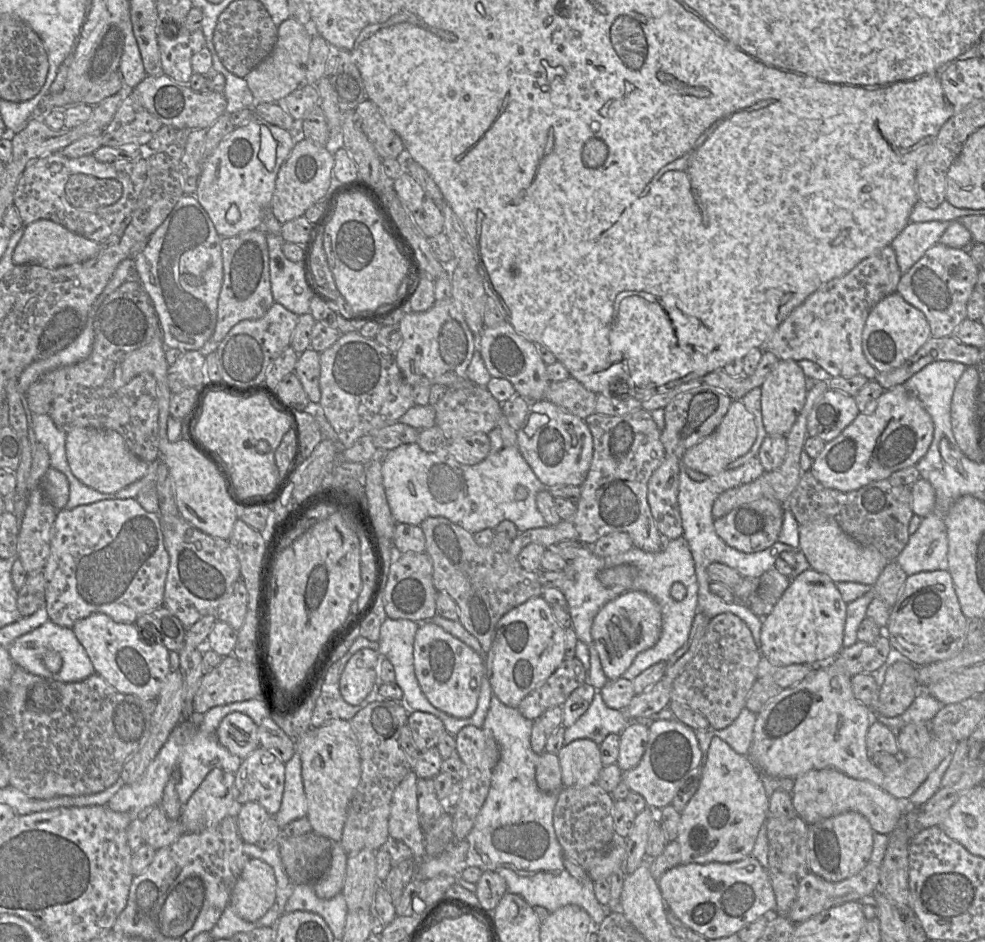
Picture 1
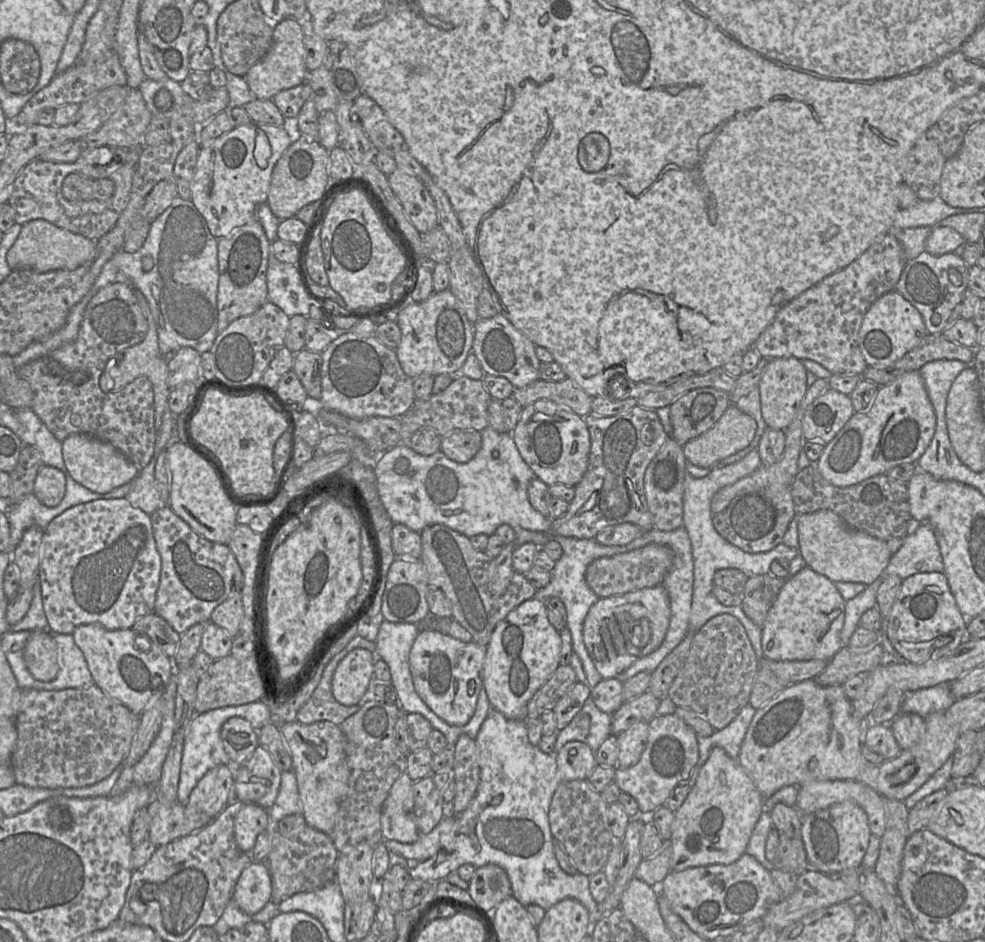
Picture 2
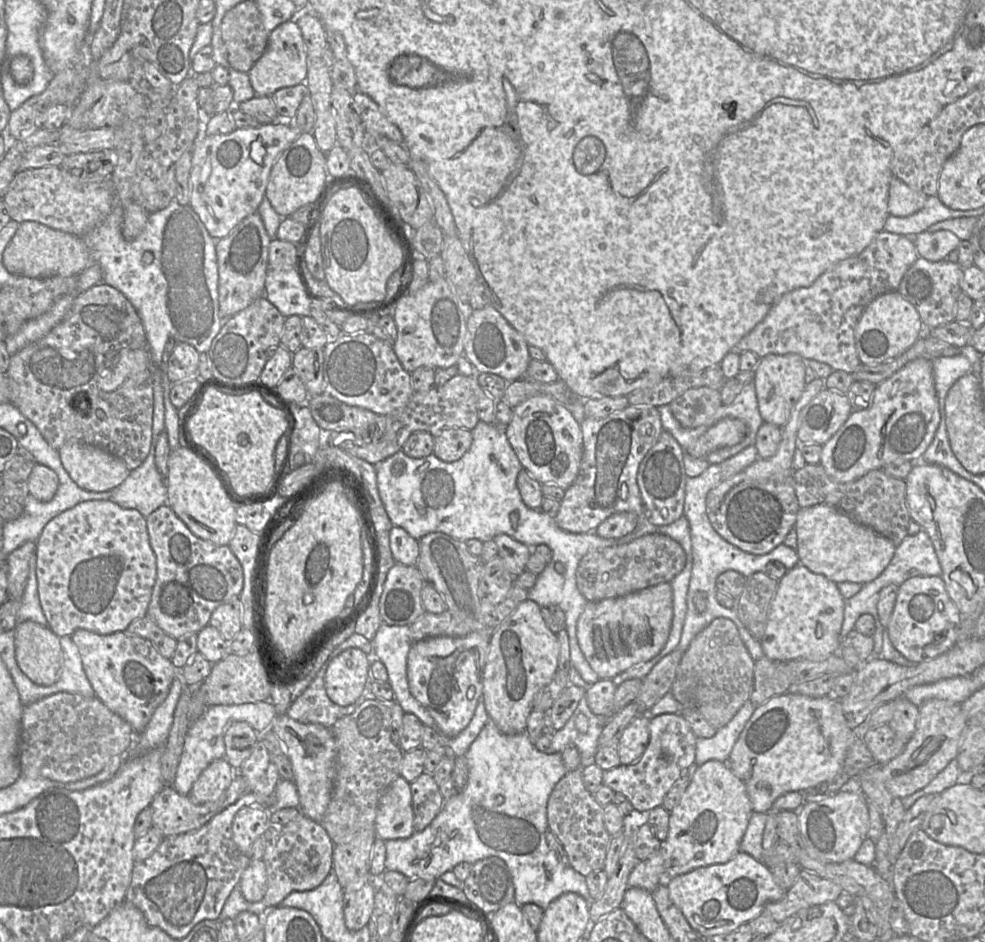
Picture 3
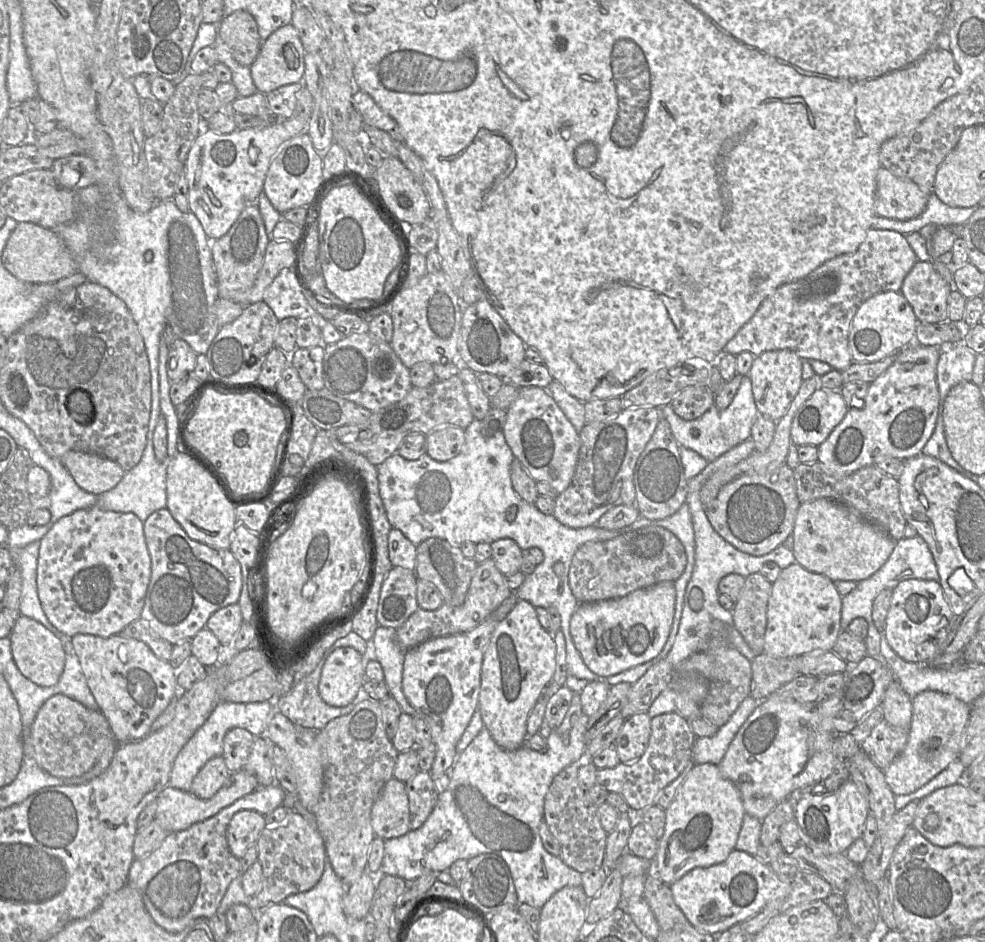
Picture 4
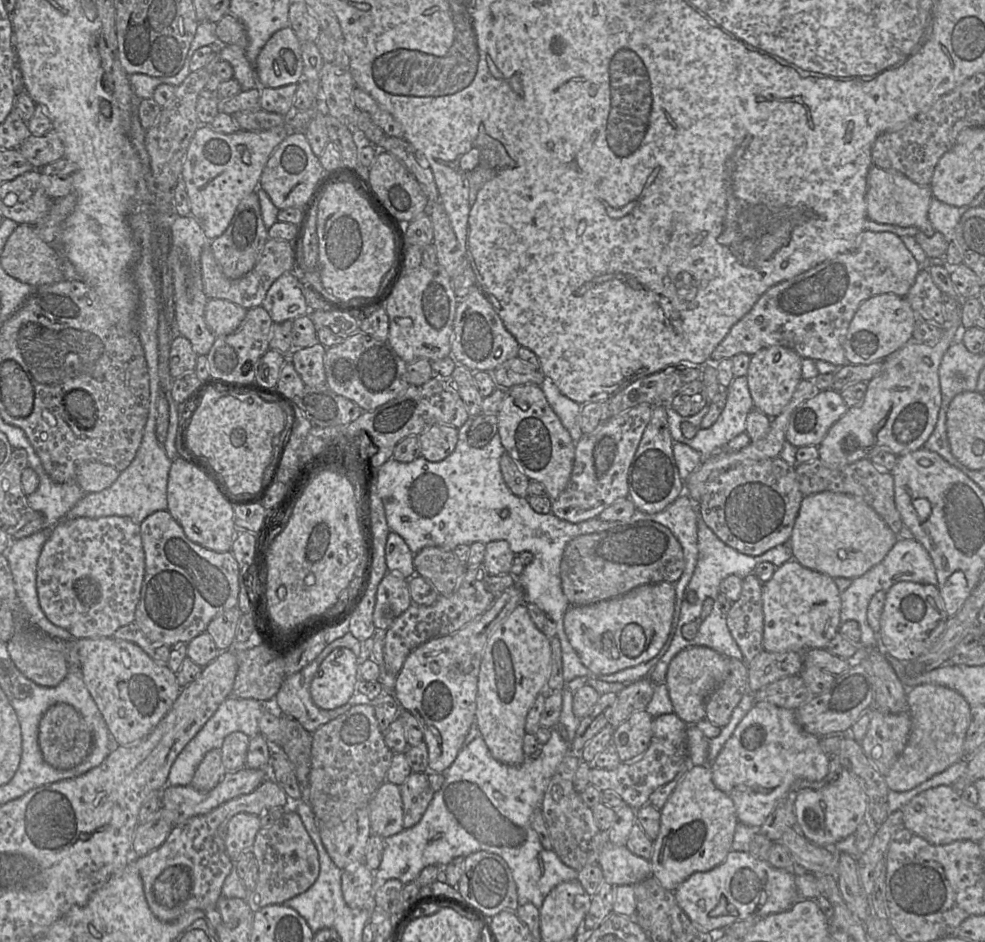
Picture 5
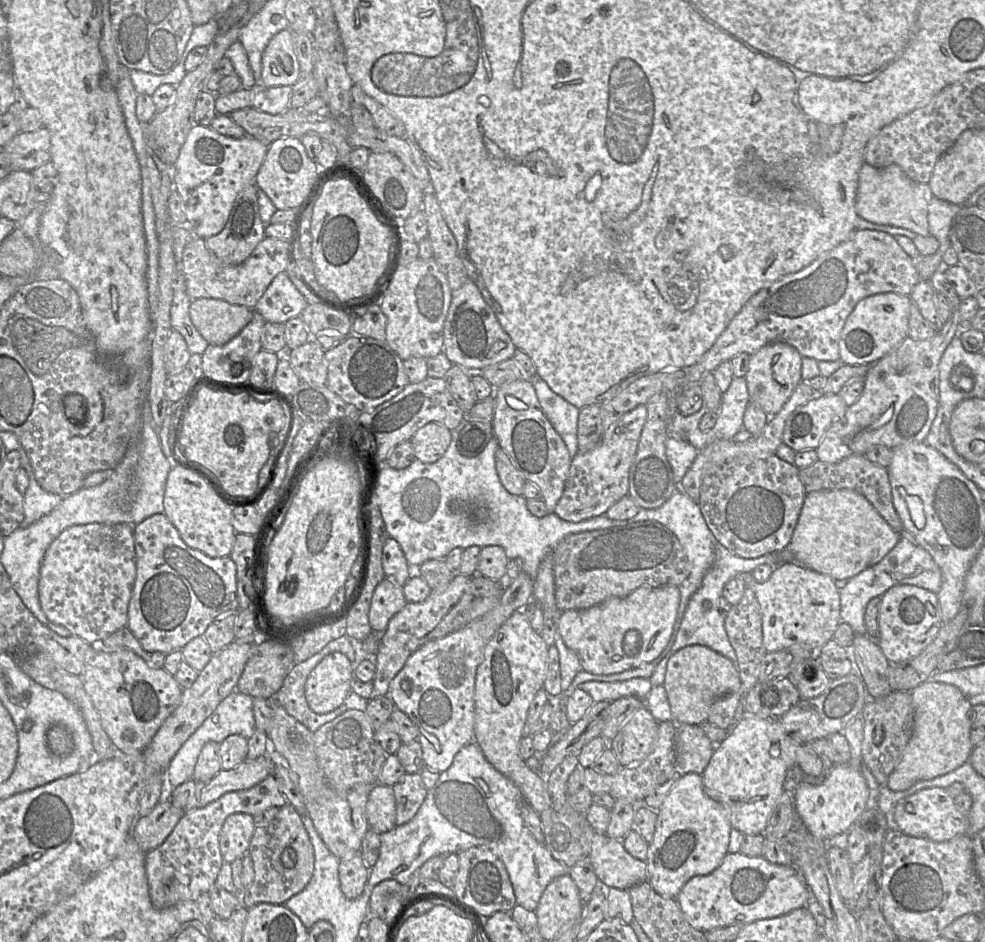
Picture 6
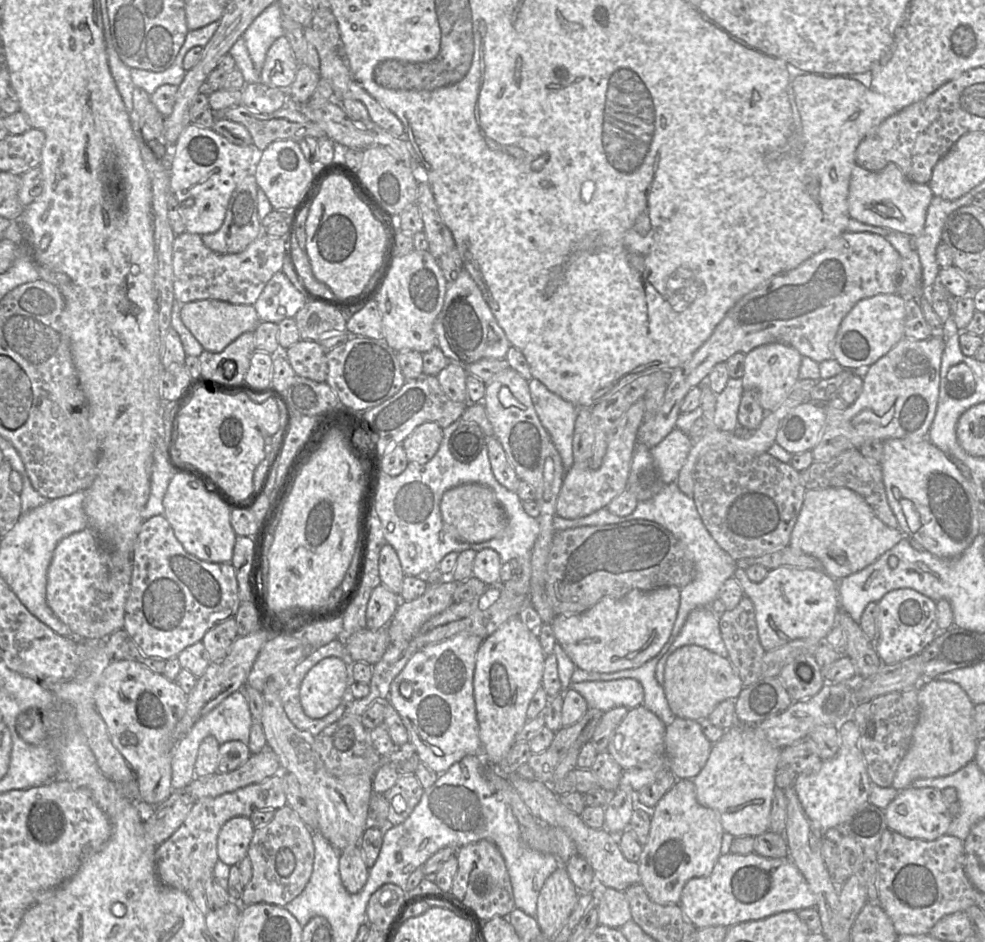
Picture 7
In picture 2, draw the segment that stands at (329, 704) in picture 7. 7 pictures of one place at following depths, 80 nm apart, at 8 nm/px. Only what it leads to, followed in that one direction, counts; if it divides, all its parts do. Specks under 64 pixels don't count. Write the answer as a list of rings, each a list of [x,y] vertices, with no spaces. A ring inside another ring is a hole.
[[[355,648],[339,663],[332,678],[332,693],[342,705],[360,702],[374,679],[376,655],[367,649]]]

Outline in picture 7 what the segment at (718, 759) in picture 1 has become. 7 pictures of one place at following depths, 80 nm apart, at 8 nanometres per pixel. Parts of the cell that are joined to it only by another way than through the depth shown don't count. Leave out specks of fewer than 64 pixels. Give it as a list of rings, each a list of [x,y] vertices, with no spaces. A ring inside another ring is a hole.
[[[678,779],[654,809],[651,810],[650,833],[638,862],[640,883],[644,886],[650,899],[661,905],[679,904],[683,887],[689,879],[711,874],[721,855],[724,832],[719,813],[702,806],[697,801],[693,780]]]

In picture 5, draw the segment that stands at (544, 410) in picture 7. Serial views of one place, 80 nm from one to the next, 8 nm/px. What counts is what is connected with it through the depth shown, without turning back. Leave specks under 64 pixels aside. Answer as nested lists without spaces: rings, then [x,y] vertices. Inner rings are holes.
[[[545,377],[540,385],[549,405],[569,432],[575,445],[583,435],[581,430],[581,408],[577,402],[563,395],[554,382]]]

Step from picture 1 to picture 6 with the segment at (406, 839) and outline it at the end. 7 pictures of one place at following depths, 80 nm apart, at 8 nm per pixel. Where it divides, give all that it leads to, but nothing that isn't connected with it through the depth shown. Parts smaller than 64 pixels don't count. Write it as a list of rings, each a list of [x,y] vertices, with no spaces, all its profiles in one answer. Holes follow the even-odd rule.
[[[376,784],[369,793],[367,819],[370,829],[383,834],[396,825],[396,798],[393,787]]]

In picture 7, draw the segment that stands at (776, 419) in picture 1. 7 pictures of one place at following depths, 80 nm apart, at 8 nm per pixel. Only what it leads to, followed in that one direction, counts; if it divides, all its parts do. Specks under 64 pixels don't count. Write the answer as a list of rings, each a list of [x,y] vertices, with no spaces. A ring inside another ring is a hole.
[[[768,343],[751,350],[746,354],[744,375],[741,378],[744,391],[749,392],[766,412],[773,411],[795,388],[801,360],[800,352],[785,343]]]

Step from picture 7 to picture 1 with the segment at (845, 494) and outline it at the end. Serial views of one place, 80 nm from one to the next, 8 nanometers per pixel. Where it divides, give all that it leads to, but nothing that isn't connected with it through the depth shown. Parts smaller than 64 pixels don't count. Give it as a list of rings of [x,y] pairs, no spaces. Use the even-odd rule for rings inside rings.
[[[820,519],[799,525],[799,548],[805,554],[811,568],[826,574],[833,582],[855,582],[873,587],[889,561],[875,548],[864,546],[846,534],[834,519]]]

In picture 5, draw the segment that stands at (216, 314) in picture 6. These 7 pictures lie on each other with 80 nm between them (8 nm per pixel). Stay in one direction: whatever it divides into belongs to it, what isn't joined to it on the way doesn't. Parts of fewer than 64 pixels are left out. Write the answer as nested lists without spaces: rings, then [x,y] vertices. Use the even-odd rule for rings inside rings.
[[[209,298],[205,320],[216,337],[233,333],[243,322],[247,309],[225,299]]]

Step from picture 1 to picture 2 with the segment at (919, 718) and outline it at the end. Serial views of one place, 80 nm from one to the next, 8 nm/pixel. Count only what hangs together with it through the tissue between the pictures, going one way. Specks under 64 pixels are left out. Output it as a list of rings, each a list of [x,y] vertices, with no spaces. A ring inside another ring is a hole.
[[[941,683],[906,693],[901,712],[916,713],[926,718],[934,712],[946,711],[955,700],[950,691],[949,683]]]

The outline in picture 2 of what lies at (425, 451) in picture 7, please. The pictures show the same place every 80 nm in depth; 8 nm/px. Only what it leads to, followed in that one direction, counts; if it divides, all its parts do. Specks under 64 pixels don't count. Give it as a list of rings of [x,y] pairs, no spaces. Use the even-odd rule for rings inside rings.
[[[454,430],[441,439],[440,450],[457,463],[471,460],[482,445],[481,433],[476,430]]]

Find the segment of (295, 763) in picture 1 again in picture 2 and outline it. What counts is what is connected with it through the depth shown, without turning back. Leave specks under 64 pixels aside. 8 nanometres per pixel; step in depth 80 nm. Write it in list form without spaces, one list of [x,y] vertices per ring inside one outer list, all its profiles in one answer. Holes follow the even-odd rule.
[[[294,770],[282,772],[278,796],[268,811],[272,822],[278,822],[291,814],[303,814],[303,803]]]

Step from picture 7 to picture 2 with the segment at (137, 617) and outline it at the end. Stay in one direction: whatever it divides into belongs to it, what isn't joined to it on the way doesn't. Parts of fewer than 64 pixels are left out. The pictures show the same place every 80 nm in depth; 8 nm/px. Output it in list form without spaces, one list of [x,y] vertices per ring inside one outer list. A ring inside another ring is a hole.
[[[163,505],[150,515],[156,548],[161,557],[159,587],[154,612],[165,619],[179,634],[197,623],[208,623],[213,610],[225,600],[241,592],[243,573],[228,544],[209,541],[197,534],[169,505]]]

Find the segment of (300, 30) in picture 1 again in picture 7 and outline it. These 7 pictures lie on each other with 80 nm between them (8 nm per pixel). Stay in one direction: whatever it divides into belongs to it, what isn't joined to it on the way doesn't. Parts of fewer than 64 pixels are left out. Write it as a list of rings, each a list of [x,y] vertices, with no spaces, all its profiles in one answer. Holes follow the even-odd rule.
[[[279,37],[269,48],[260,72],[261,83],[269,87],[288,89],[300,64],[294,56],[289,40]]]

